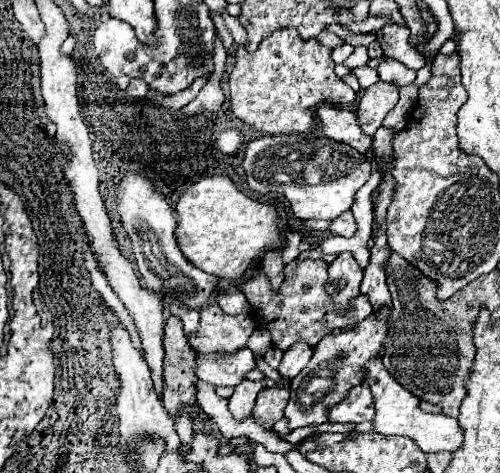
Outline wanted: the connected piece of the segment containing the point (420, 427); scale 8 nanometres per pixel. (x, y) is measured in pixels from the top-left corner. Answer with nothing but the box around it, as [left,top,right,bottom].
[363,359,463,453]

